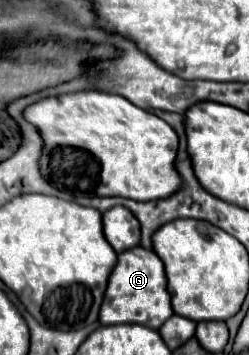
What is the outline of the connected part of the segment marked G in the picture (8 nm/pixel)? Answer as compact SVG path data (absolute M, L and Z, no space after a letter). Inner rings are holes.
M135 246L119 254L117 266L111 272L109 286L105 292L105 300L101 304L99 322L109 324L143 324L153 330L159 330L165 320L173 316L171 296L167 290L167 276L163 270L161 258L153 250L145 250Z

